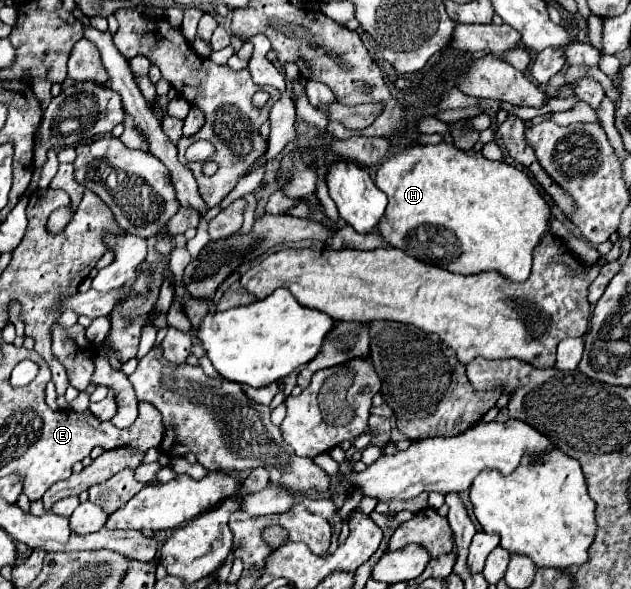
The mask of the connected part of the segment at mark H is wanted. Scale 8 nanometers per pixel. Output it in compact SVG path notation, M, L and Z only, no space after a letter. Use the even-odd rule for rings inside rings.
M450 143L418 145L390 155L376 173L376 187L388 195L386 213L378 225L380 235L418 261L452 273L496 271L510 281L524 283L530 277L534 247L550 233L552 207L524 171L504 161L484 159L480 151L456 149Z

